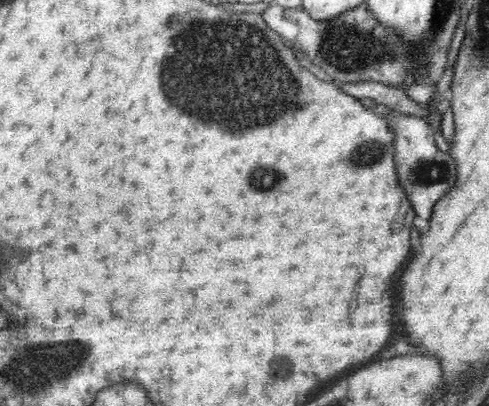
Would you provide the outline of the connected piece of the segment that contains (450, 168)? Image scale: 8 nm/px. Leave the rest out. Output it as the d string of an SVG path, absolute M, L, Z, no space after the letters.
M393 110L392 116L384 116L383 120L389 125L389 131L393 133L391 143L395 147L395 176L399 180L399 186L407 194L417 220L417 228L427 228L427 220L431 218L431 208L435 202L455 184L457 180L457 169L453 157L445 151L439 149L435 143L433 135L433 126L428 121L428 115L415 116L399 113L399 110Z

